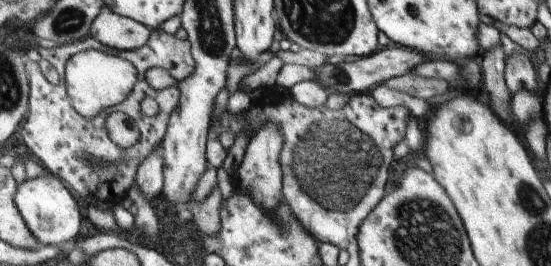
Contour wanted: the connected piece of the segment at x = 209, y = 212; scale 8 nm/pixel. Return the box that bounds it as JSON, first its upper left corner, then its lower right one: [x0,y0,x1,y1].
[185,187,221,235]

